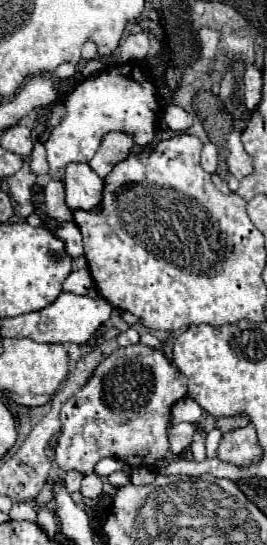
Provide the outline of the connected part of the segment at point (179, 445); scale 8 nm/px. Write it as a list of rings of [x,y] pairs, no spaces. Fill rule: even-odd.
[[[189,422],[169,426],[169,448],[171,448],[171,452],[181,454],[185,448],[191,446],[193,436],[195,436],[195,426]]]

